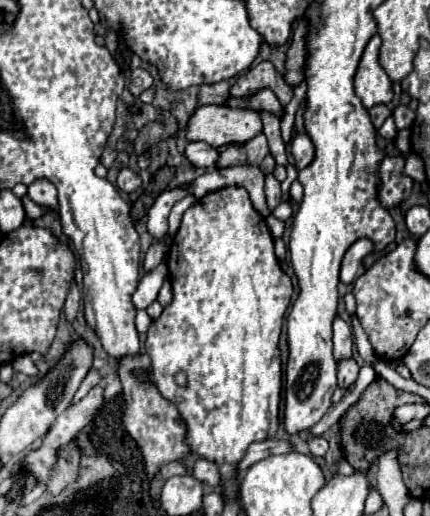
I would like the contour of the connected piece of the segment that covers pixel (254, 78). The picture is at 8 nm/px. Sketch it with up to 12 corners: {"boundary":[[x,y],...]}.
{"boundary":[[261,61],[241,75],[229,97],[251,97],[271,89],[281,107],[293,89],[269,61]]}

